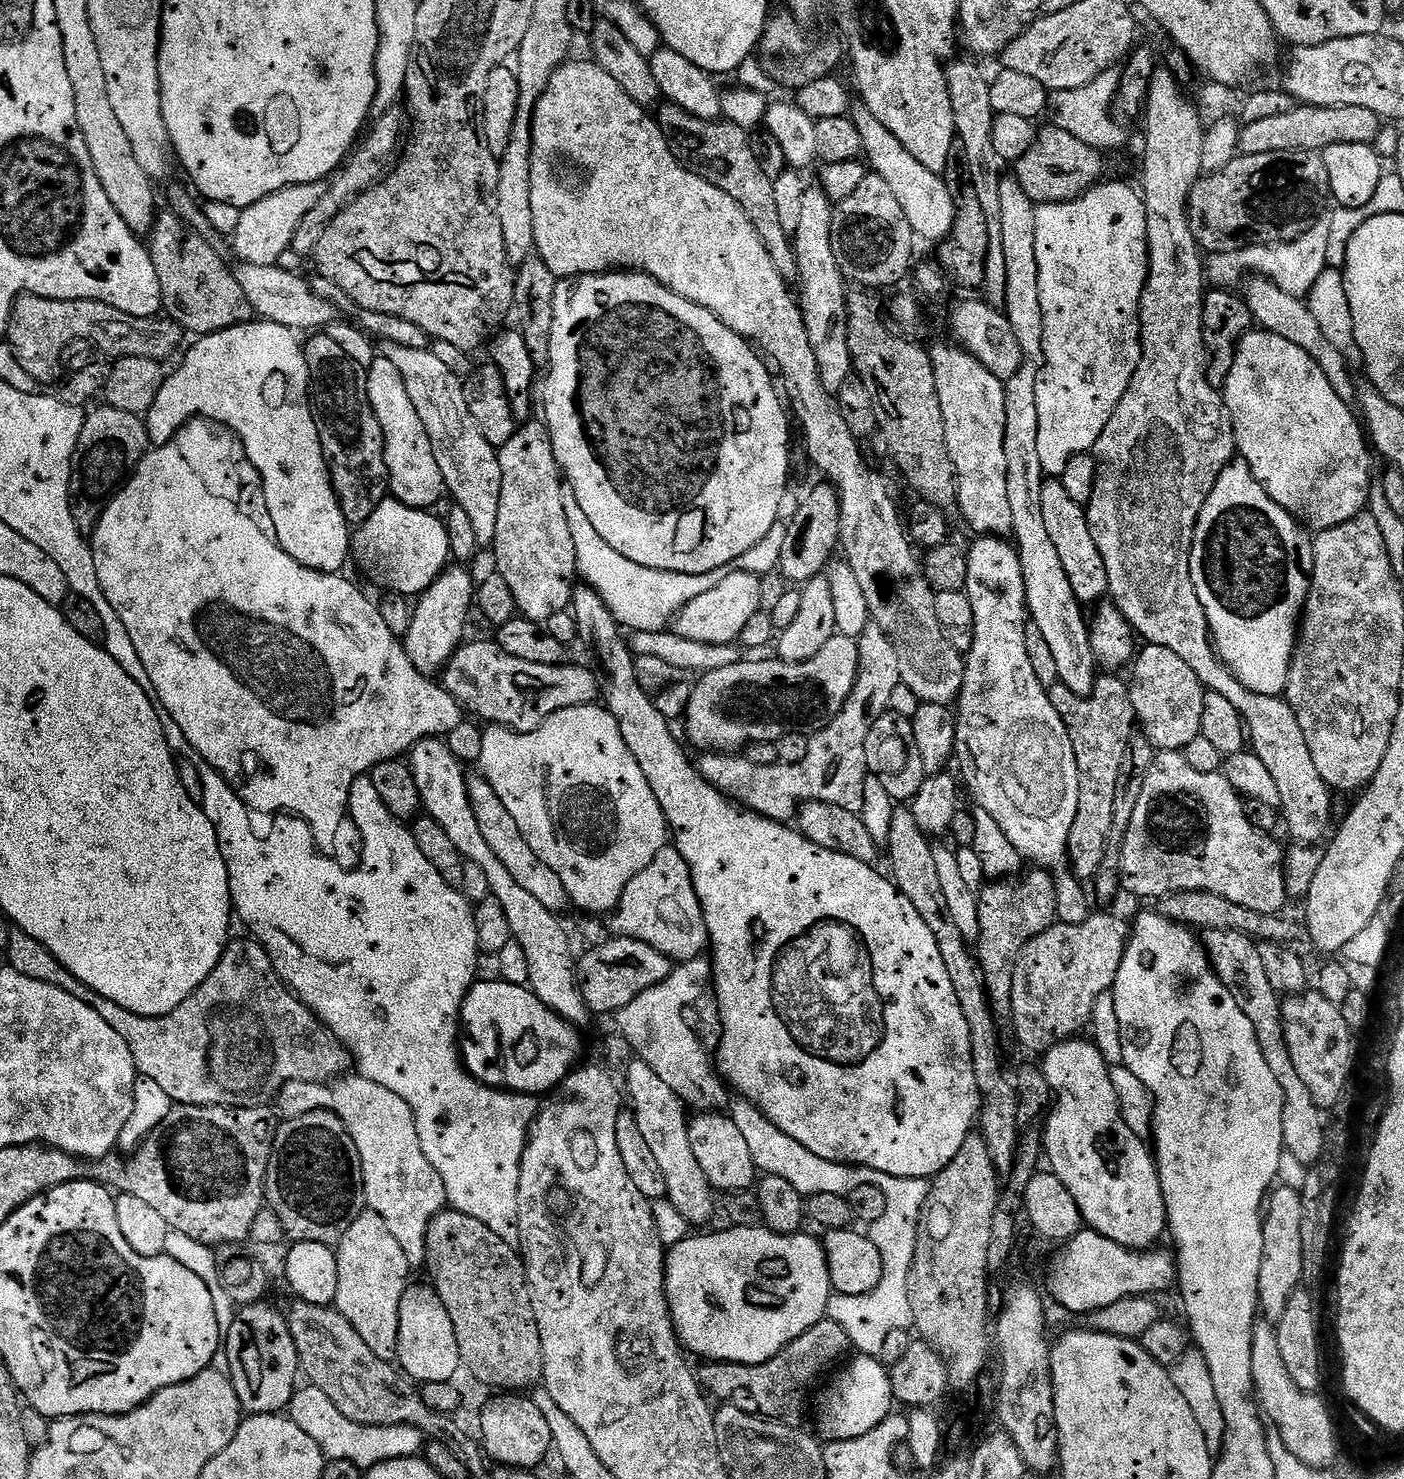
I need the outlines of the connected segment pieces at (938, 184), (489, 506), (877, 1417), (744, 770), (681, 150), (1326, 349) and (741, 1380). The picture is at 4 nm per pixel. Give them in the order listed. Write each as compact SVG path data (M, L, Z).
M853 107L850 118L854 126L858 126L858 134L862 134L863 155L866 160L868 156L867 163L870 168L872 163L871 171L886 178L886 183L890 190L894 190L913 233L919 239L921 236L922 239L933 242L946 239L954 226L956 200L950 194L943 175L926 170L926 166L922 166L922 162L918 162L918 158L914 158L914 154L910 154L910 150L906 150L906 146L902 146L902 142L898 142L898 138L894 138L894 134L890 134L890 130L886 130L886 126L882 126L882 122L878 122L878 118L874 118L874 114L870 114L868 108Z
M385 343L382 354L394 362L398 374L402 374L402 382L406 382L410 402L414 402L414 410L418 410L418 418L422 418L422 426L426 426L426 434L436 451L438 470L442 470L447 495L453 496L454 503L466 510L474 529L474 538L478 538L481 549L491 549L494 534L498 531L502 466L497 449L486 442L482 430L478 430L478 422L474 422L470 414L470 406L466 406L464 380L450 370L450 366L443 365L428 348L410 350Z
M856 1354L848 1362L824 1389L819 1389L820 1405L816 1408L815 1431L828 1442L860 1438L862 1434L874 1430L874 1426L881 1424L894 1412L889 1369L875 1356Z
M875 622L869 623L856 640L856 645L858 678L854 682L854 690L850 690L850 698L846 698L843 710L811 737L806 758L797 764L779 762L756 766L744 754L708 750L698 760L700 775L728 799L735 800L749 812L757 812L768 820L791 821L800 805L811 800L860 813L864 786L870 780L866 762L866 734L870 734L872 723L893 707L892 699L896 696L896 688L901 687L901 682L898 653L882 626Z
M667 102L661 103L658 108L658 123L660 129L664 131L664 137L672 145L677 156L680 157L684 167L689 168L691 172L697 172L706 182L718 186L718 190L726 190L742 210L746 210L746 218L758 230L758 238L762 238L762 246L766 246L767 252L770 253L770 259L774 262L774 267L778 269L778 274L789 282L799 281L798 258L792 249L793 237L782 226L781 220L778 219L778 209L776 199L774 199L774 186L770 178L766 178L766 173L762 171L762 166L758 166L758 158L754 158L752 149L752 138L747 128L734 126L726 119L703 120L686 110L682 110L677 104Z
M1265 276L1249 279L1243 288L1242 299L1252 311L1253 321L1263 331L1278 334L1282 338L1286 338L1286 342L1294 342L1294 346L1306 350L1306 354L1310 354L1310 358L1314 358L1314 362L1318 362L1318 366L1322 366L1322 374L1326 374L1330 386L1334 386L1334 394L1338 394L1338 398L1342 398L1342 402L1351 406L1355 405L1358 388L1355 383L1352 385L1352 380L1348 377L1349 361L1323 336L1322 330L1318 328L1318 323L1310 314L1305 301L1301 297L1286 294L1284 290L1274 286L1274 282L1267 280Z
M827 1318L819 1320L806 1334L794 1338L774 1358L761 1364L735 1364L734 1362L701 1363L698 1379L701 1388L713 1401L721 1405L733 1404L751 1416L765 1416L768 1420L777 1420L780 1424L793 1426L801 1423L804 1407L808 1404L808 1395L817 1387L816 1379L835 1362L839 1356L847 1357L850 1352L848 1335L838 1322Z

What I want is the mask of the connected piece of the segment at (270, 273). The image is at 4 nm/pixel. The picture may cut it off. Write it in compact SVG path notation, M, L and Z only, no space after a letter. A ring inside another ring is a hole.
M243 262L237 263L234 268L236 274L236 281L238 282L238 286L242 286L242 294L246 294L246 298L250 302L250 306L252 307L253 313L261 320L269 320L270 322L274 322L275 324L281 324L282 326L286 326L287 328L291 328L293 330L301 330L300 328L312 328L308 330L324 330L327 329L328 325L333 323L337 319L336 312L337 309L332 305L328 300L324 300L321 298L318 293L314 289L312 289L311 283L306 279L303 280L303 275L297 273L287 273L286 270L280 270L275 266L254 266L253 264L245 264Z

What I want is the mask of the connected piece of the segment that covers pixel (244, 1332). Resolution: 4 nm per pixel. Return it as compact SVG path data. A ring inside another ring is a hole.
M268 1302L249 1304L241 1307L232 1319L230 1330L226 1333L226 1347L230 1358L228 1376L238 1394L238 1402L245 1413L253 1416L280 1414L289 1407L292 1395L298 1388L296 1376L300 1372L298 1350L294 1350L294 1338L290 1335L288 1317L283 1311L271 1308Z

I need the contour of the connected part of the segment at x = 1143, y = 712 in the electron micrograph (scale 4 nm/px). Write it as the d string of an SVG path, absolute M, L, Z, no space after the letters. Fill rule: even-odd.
M1150 643L1143 645L1144 649L1137 651L1134 656L1134 663L1131 665L1132 680L1128 684L1130 699L1136 711L1139 731L1144 733L1152 747L1161 752L1178 752L1187 744L1194 742L1196 736L1201 735L1202 726L1202 706L1204 705L1204 693L1206 691L1201 684L1198 674L1178 658L1178 654L1173 654L1171 650L1166 650L1166 646L1154 646Z

